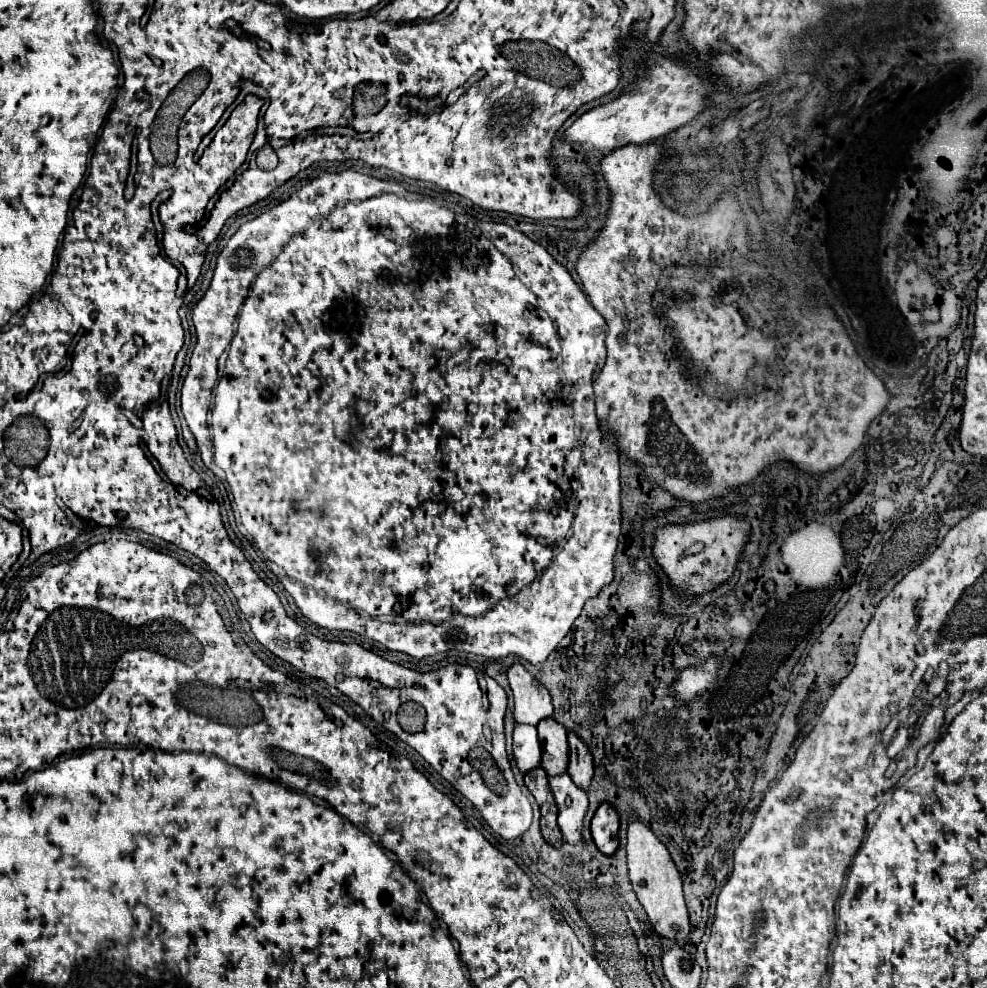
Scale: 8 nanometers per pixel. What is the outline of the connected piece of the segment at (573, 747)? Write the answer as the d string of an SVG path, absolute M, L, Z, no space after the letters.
M569 732L569 768L567 774L571 780L581 788L589 790L591 778L593 778L593 758L591 752L587 750L585 742L579 740L573 732Z

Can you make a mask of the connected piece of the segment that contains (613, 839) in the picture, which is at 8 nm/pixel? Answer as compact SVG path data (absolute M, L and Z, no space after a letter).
M605 802L597 808L597 812L591 820L593 840L603 854L611 856L617 850L617 846L619 846L617 832L619 832L619 814L611 804Z

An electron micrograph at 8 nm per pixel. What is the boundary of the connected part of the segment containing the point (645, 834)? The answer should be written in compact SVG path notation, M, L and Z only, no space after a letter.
M631 818L629 832L627 832L627 864L629 864L633 890L637 894L637 900L645 908L653 930L663 938L671 938L677 942L687 940L691 928L689 928L689 914L683 900L679 870L675 868L667 848L657 840L657 836L635 818Z

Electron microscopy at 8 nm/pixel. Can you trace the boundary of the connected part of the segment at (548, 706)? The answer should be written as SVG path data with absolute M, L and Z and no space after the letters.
M519 662L509 668L507 678L515 700L515 722L537 726L541 720L551 718L553 704L549 690L543 684L539 684Z

